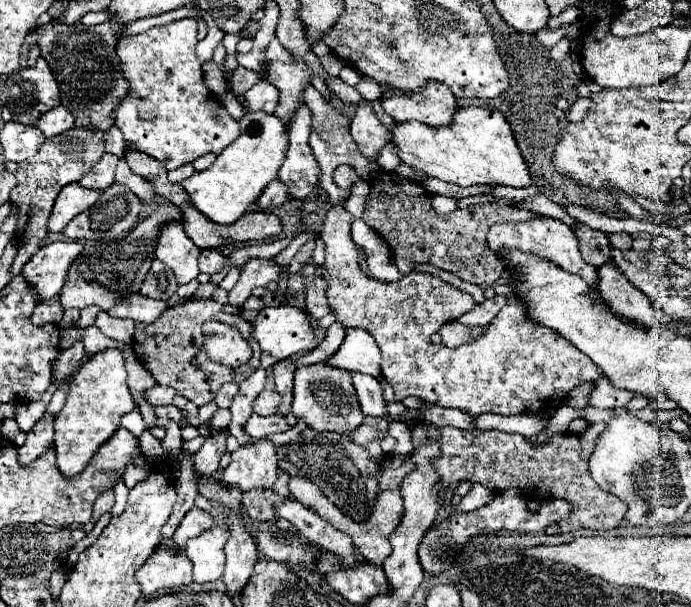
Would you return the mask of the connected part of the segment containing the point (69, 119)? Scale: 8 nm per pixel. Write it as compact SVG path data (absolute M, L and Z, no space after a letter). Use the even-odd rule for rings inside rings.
M59 105L57 109L51 109L41 117L37 127L45 133L45 137L55 137L73 127L73 115L63 105Z

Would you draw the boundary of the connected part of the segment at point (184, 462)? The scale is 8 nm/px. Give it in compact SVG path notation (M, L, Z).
M191 457L181 459L181 469L179 469L179 477L177 477L175 487L177 487L177 503L173 505L173 513L171 513L169 521L161 529L161 543L167 541L169 537L173 537L173 533L179 527L181 519L193 507L195 497L199 495L197 483L193 481L193 463L191 463Z

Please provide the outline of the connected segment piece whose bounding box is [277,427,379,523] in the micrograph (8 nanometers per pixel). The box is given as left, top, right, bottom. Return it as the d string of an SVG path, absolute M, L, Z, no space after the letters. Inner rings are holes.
M307 427L295 441L277 449L277 459L281 471L313 481L325 493L325 497L333 501L335 507L341 509L341 513L349 519L363 523L371 517L371 509L377 503L379 495L379 463L367 453L365 447L353 445L353 441L341 437L339 433L321 433Z

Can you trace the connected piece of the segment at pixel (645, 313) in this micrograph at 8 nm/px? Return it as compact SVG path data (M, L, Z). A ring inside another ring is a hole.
M609 262L597 267L597 275L597 289L601 291L601 295L605 295L607 305L615 313L629 317L645 329L651 329L655 325L659 311L653 309L649 297L645 297L645 293L641 293L615 265Z

